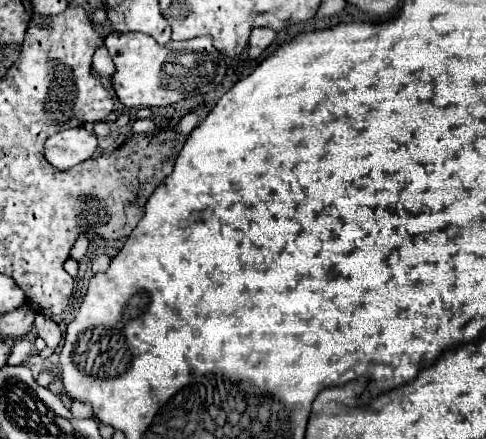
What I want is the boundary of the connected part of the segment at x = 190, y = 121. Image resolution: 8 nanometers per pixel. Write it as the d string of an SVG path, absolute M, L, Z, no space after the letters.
M188 113L188 115L184 115L184 117L180 119L180 123L176 125L176 131L184 133L184 135L190 135L192 129L194 129L198 123L200 123L200 117L198 117L196 113Z

